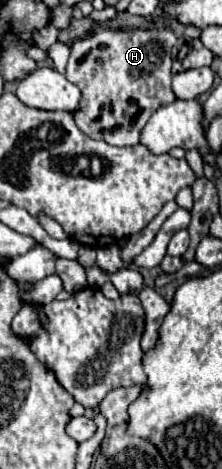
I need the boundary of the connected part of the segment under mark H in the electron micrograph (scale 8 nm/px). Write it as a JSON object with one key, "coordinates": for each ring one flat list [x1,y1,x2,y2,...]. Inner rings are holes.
{"coordinates":[[135,29,135,31,95,31,87,39,77,39,71,47,65,77,83,93,75,115,77,127,91,139,103,139,109,145,133,147,139,145,141,131,149,117,161,107,173,103,177,97,171,91,171,49,175,33,169,29]]}

